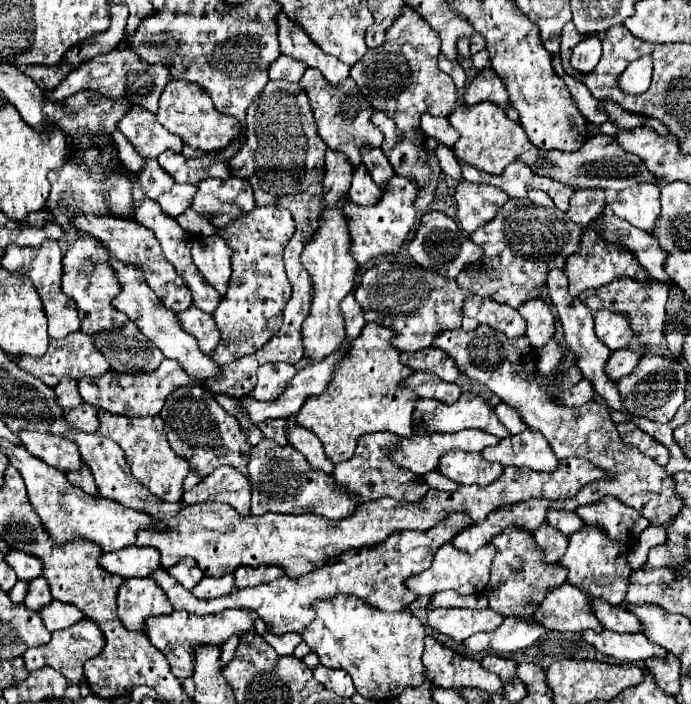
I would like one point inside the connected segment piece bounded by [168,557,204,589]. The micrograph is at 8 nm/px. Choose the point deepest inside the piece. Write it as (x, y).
(186, 572)

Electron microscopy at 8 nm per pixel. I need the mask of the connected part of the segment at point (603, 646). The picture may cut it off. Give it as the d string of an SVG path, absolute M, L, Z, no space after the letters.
M586 629L582 631L582 637L600 653L610 655L622 663L636 663L646 661L654 655L666 655L662 647L650 643L648 637L642 633L616 633L608 629L596 633L592 629Z

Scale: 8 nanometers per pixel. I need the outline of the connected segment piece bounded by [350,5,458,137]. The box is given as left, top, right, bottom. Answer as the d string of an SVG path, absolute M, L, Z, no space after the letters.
M404 5L394 25L386 29L384 45L368 49L366 55L350 69L350 77L358 83L358 87L362 85L360 89L372 103L372 107L394 119L398 137L420 129L420 117L424 113L432 113L434 117L448 117L458 99L454 81L436 65L438 53L438 33L426 23L426 19L422 19L422 15L414 7Z

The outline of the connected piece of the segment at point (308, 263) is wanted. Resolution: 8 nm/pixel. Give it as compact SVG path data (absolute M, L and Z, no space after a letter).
M326 149L326 175L324 175L324 209L318 221L318 229L314 233L314 239L304 247L302 251L302 265L308 271L314 287L312 295L312 307L310 315L302 323L302 343L304 343L304 357L310 363L318 363L330 353L334 353L338 347L344 345L344 321L342 311L338 309L340 301L350 293L354 275L358 271L358 265L354 257L350 255L350 231L348 231L348 219L344 215L344 205L350 201L348 189L354 165L348 161L344 153Z

